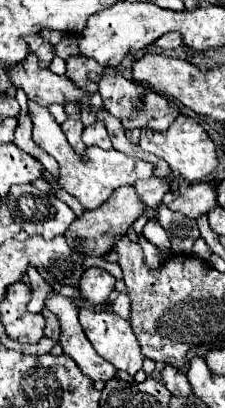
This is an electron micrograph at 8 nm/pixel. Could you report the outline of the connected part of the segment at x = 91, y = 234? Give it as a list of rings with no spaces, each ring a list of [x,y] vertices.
[[[121,186],[107,198],[105,204],[101,204],[101,208],[87,210],[67,228],[65,232],[67,244],[83,256],[105,256],[107,252],[111,252],[117,236],[125,234],[131,228],[133,220],[137,220],[143,212],[145,212],[145,204],[137,198],[133,186]]]

